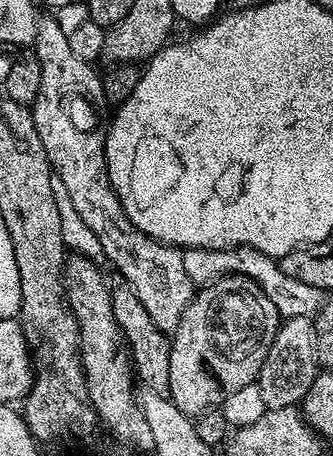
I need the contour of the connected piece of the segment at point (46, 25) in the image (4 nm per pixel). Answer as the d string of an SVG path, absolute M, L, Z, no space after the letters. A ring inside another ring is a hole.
M55 17L41 18L34 44L34 54L38 65L42 69L42 85L38 89L38 97L30 105L34 125L38 129L38 137L42 139L42 149L46 151L48 164L52 166L55 178L66 185L66 193L70 201L74 201L74 209L78 209L78 217L86 221L86 225L98 237L98 245L104 250L103 258L109 259L117 267L119 278L124 279L138 293L138 301L142 301L142 309L150 313L150 321L158 325L158 329L165 333L176 330L178 321L190 305L194 294L192 278L186 273L183 254L177 248L168 246L142 233L126 217L124 207L112 188L108 176L108 166L104 156L104 136L106 134L106 119L100 116L100 110L106 107L104 98L104 80L101 72L91 63L74 57L70 50L70 41L66 32L62 31Z

